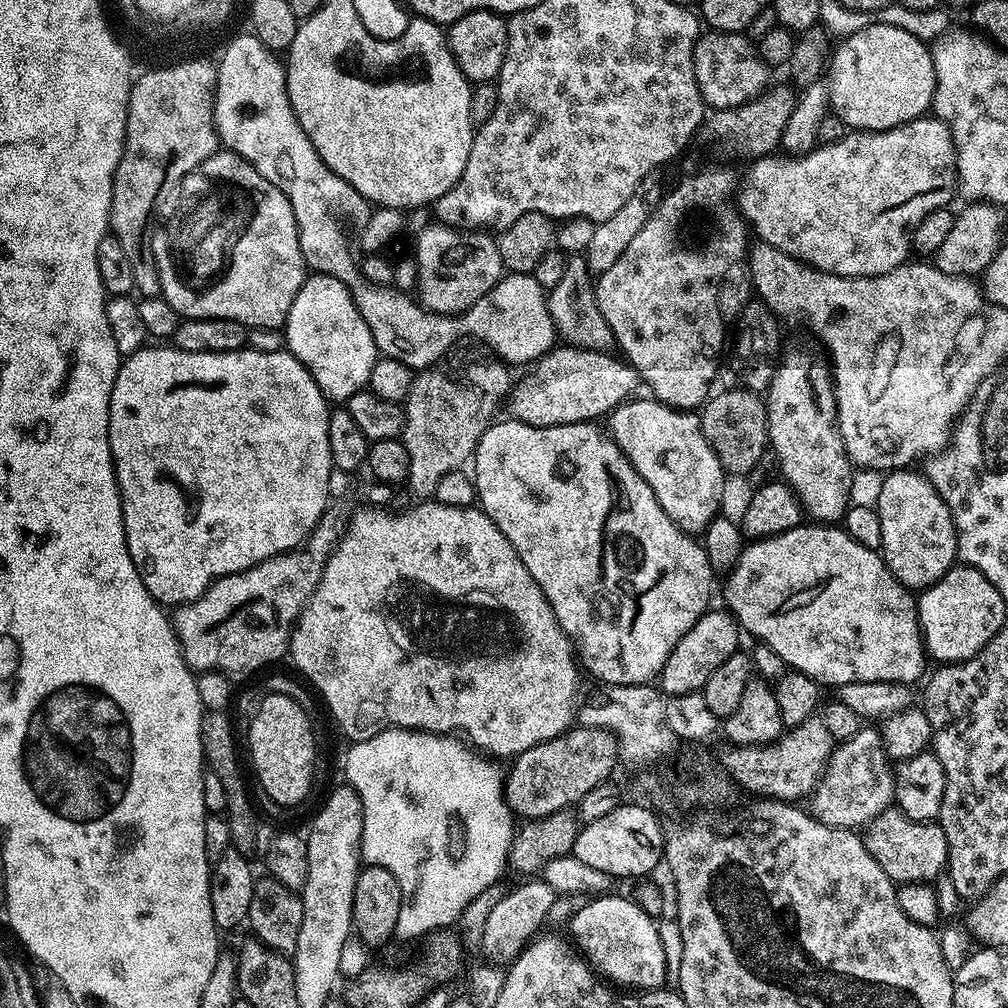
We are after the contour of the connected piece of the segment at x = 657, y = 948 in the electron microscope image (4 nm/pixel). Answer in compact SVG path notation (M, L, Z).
M597 895L589 899L584 909L578 910L578 914L574 914L570 925L571 939L578 945L589 965L609 981L617 980L612 982L620 986L633 984L636 990L659 989L663 985L660 983L664 975L669 975L670 969L657 921L648 916L635 899L623 900L620 896L612 895Z

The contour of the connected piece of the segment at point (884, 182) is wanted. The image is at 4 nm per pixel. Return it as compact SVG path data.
M925 114L920 117L919 120L911 120L905 124L900 124L897 128L887 128L885 132L862 132L859 130L849 131L847 136L843 136L838 142L833 144L820 144L819 146L812 149L811 152L805 152L803 154L771 154L769 156L763 156L760 159L753 159L752 165L745 178L739 181L734 196L734 202L738 209L741 211L749 229L755 234L755 237L765 244L774 246L778 250L782 250L786 254L790 254L795 260L802 260L805 264L821 271L827 272L834 276L881 276L886 274L890 270L899 268L901 264L905 263L909 259L910 253L912 252L912 232L918 226L918 222L922 222L922 218L926 218L926 214L930 214L930 210L938 210L945 206L951 205L953 202L952 195L955 197L958 192L958 177L956 175L956 147L954 146L954 138L952 137L952 131L941 120L933 118L931 115Z

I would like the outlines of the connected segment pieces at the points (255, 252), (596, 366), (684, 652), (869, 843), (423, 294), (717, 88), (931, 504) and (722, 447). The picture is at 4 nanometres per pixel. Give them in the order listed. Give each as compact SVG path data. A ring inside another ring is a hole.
M217 150L202 166L208 180L220 180L214 190L220 196L228 196L240 208L246 208L246 224L232 230L224 242L224 258L218 268L204 276L176 278L168 262L166 252L166 230L163 226L152 232L152 253L160 275L160 290L166 302L174 306L181 317L201 320L202 318L230 318L244 325L245 329L283 329L288 311L306 279L306 265L300 231L294 218L294 210L278 190L249 160L244 160L231 150Z
M556 346L545 353L527 369L529 371L520 381L513 383L506 400L511 419L529 424L535 428L549 428L559 424L587 424L599 421L599 416L607 417L621 404L637 395L636 387L641 387L640 372L619 355L608 356L607 351L595 348L578 348L575 346Z
M709 610L674 646L670 658L666 658L664 669L660 671L658 684L669 697L681 696L687 692L698 692L726 658L730 658L741 647L742 629L736 622L735 615L727 610L715 612Z
M890 806L876 815L863 829L866 850L894 882L901 885L916 881L932 882L945 875L948 867L948 843L939 823L912 820L899 808Z
M431 222L416 236L416 288L420 291L419 303L439 316L459 316L473 307L505 275L500 245L495 235L484 230L449 228L439 222Z
M708 30L696 41L694 74L705 105L713 109L738 107L755 99L769 87L768 72L769 65L747 35Z
M892 470L883 477L880 493L874 499L876 513L882 522L882 542L880 548L884 565L894 574L899 584L909 590L923 590L938 583L942 577L957 563L956 527L952 521L946 502L938 494L938 490L929 482L928 477L916 470Z
M731 386L725 392L709 395L699 413L700 428L708 444L714 450L718 462L725 473L744 476L760 464L764 451L769 451L768 409L765 401L757 393L746 388Z

